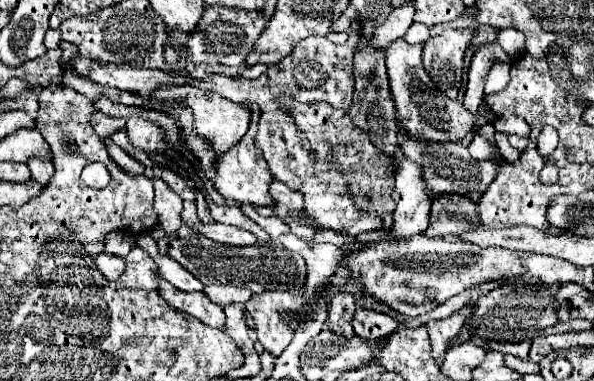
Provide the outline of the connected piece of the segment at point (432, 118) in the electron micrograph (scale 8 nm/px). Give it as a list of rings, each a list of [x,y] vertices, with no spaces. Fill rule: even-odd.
[[[395,39],[387,47],[387,73],[389,73],[389,85],[391,85],[393,99],[395,99],[395,109],[399,115],[401,129],[407,129],[407,131],[411,131],[411,135],[421,137],[421,139],[461,141],[475,125],[475,127],[479,127],[477,133],[483,135],[489,143],[493,143],[493,137],[495,137],[495,143],[507,161],[515,161],[521,155],[521,151],[515,149],[507,141],[507,135],[503,135],[503,133],[495,135],[493,125],[491,123],[486,125],[488,123],[486,118],[469,113],[459,101],[451,101],[445,93],[441,93],[433,85],[427,71],[423,69],[423,45],[421,43],[409,45],[405,39]]]

